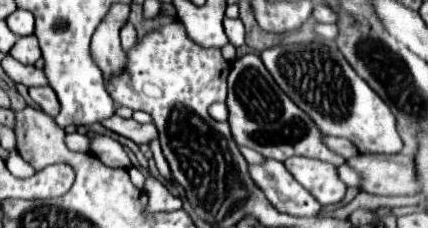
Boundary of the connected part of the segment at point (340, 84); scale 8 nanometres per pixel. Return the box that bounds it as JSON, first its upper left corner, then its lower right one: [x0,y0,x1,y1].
[260,42,402,154]

